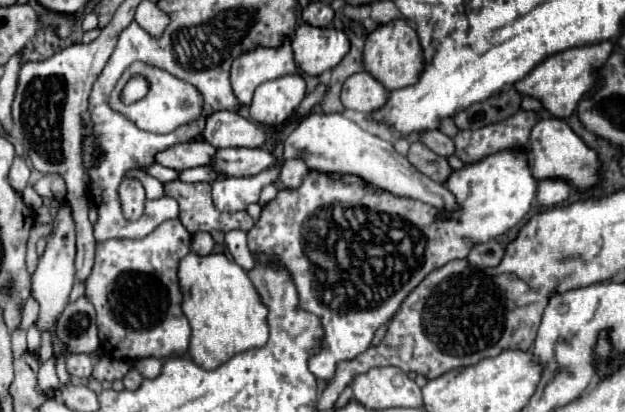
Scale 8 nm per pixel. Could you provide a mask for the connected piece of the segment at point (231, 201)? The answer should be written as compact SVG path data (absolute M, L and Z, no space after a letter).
M277 142L271 154L279 158L279 166L271 166L271 170L263 170L263 174L255 174L253 178L227 176L227 178L219 178L219 182L211 182L215 206L223 212L237 212L237 210L245 210L247 204L257 202L261 188L279 178L279 170L283 162L283 144Z

